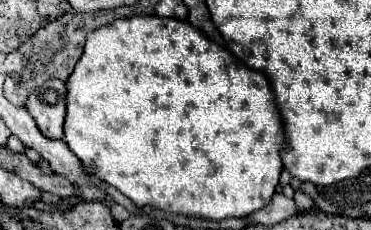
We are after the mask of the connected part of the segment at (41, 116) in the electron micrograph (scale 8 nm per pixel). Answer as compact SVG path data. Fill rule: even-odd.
M51 79L35 89L27 99L27 111L35 119L39 131L49 139L63 139L65 93L65 83Z

